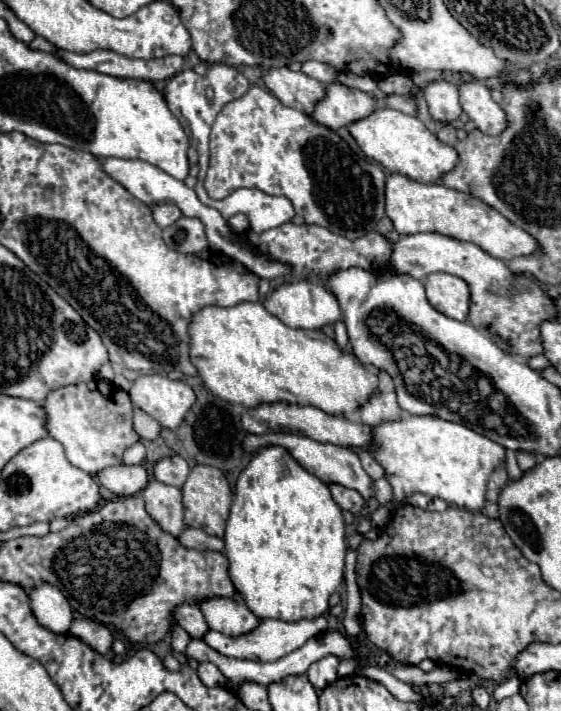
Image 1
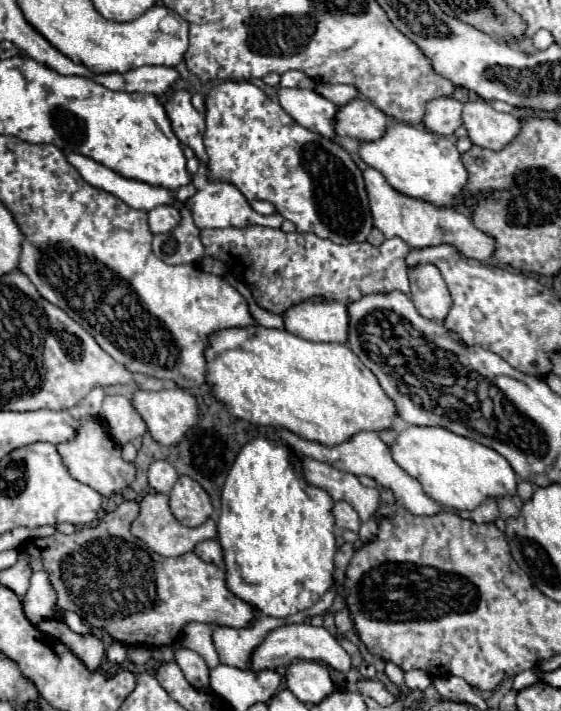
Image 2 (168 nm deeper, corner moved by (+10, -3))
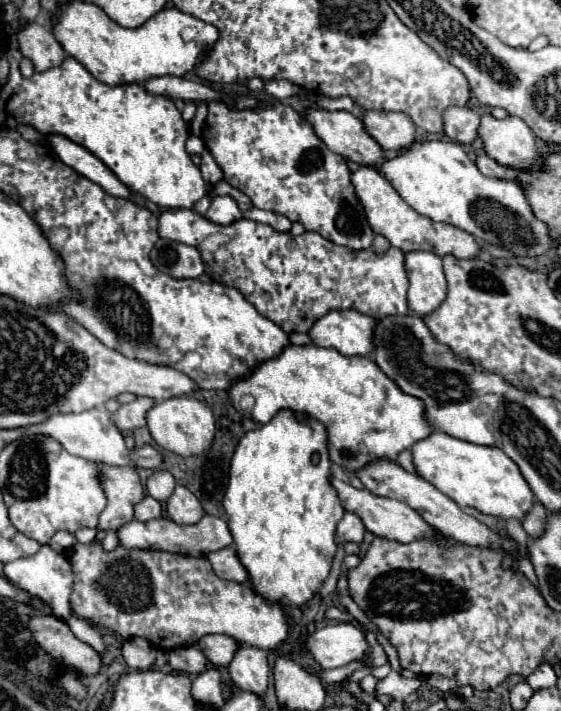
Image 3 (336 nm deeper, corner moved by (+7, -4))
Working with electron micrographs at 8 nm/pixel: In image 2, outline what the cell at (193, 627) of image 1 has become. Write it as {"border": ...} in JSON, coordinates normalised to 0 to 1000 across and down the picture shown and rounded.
{"border":[[[339,876],[339,879],[332,879],[324,893],[321,893],[321,904],[328,910],[357,918],[374,941],[392,935],[389,918],[381,913],[381,902],[378,902],[378,882],[374,879],[364,879],[364,876]]]}

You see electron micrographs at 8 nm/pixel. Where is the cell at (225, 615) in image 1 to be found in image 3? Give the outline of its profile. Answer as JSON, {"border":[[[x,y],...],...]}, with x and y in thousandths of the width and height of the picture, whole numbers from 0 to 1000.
{"border":[[[422,906],[419,923],[408,934],[408,951],[426,968],[472,976],[480,962],[476,917],[444,906]]]}

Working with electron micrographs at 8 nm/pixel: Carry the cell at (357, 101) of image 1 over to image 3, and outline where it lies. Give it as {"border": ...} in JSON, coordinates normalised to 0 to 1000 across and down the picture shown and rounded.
{"border":[[[654,155],[647,163],[647,174],[654,188],[683,211],[718,211],[743,194],[740,174],[733,174],[733,169],[715,158]]]}

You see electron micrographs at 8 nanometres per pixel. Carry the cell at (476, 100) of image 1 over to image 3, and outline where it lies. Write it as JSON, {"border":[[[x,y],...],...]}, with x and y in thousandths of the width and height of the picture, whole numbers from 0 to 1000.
{"border":[[[875,160],[857,163],[854,194],[861,197],[865,217],[897,233],[947,236],[961,222],[954,188],[922,163],[897,169]]]}

